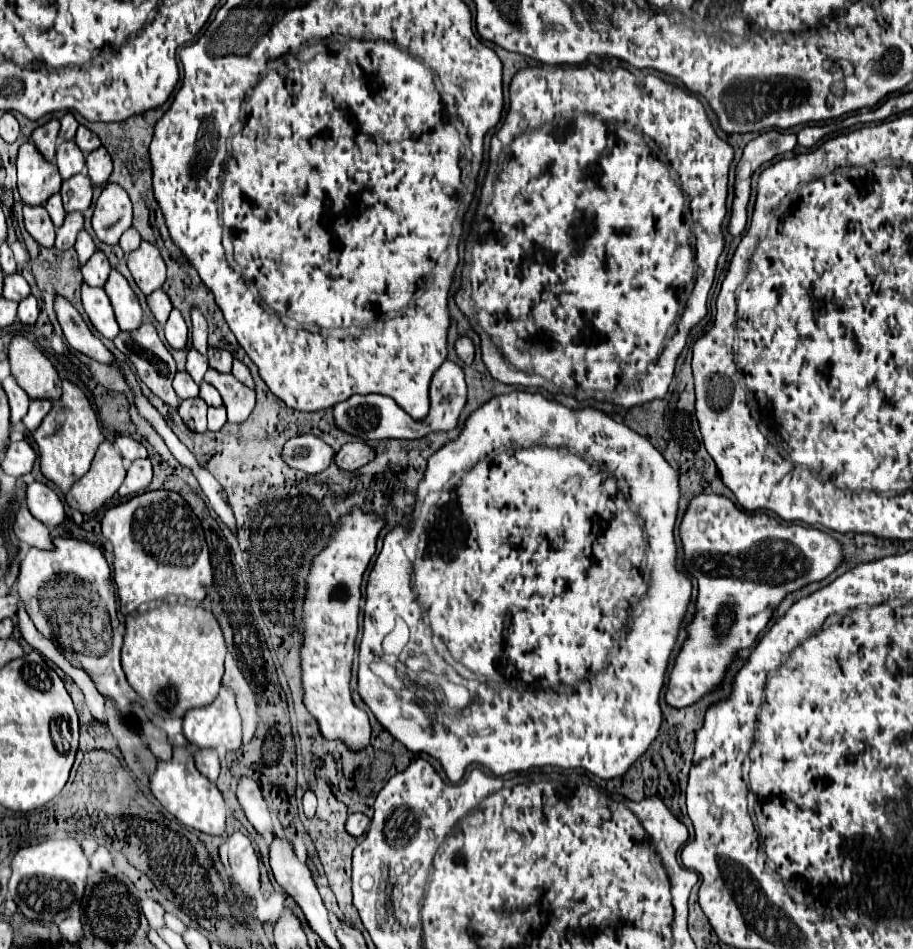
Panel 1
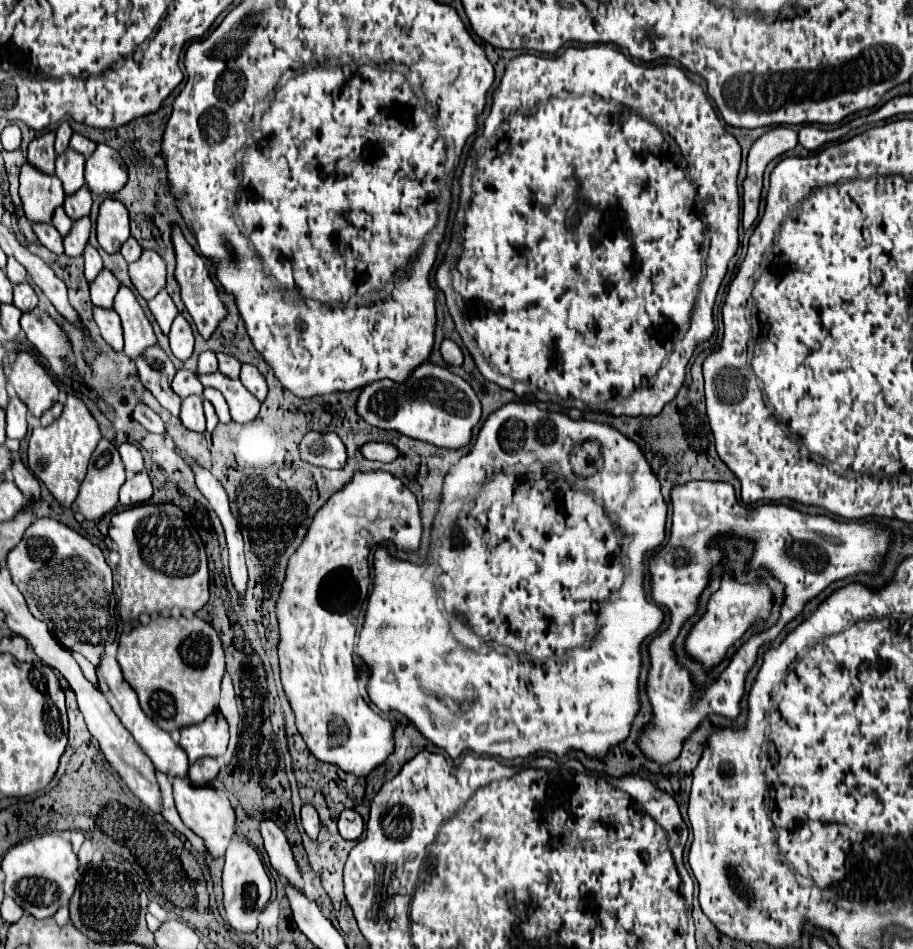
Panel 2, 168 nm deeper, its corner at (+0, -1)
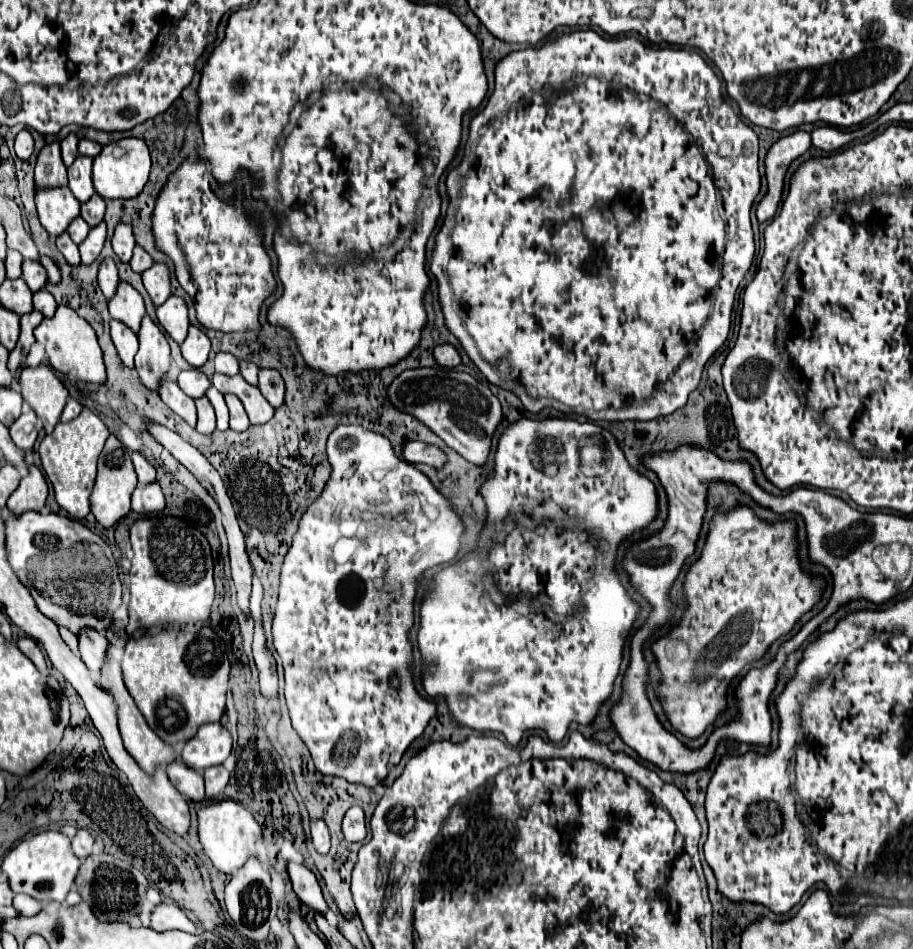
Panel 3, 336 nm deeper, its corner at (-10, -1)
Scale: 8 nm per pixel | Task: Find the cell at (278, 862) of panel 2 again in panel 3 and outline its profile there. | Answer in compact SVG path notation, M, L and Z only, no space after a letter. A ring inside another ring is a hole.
M289 862L287 870L289 870L289 878L291 878L293 890L299 896L299 900L305 902L311 910L315 910L319 914L325 914L327 912L327 902L321 894L321 888L317 884L315 874L311 870L307 870L303 864L297 864L297 862Z

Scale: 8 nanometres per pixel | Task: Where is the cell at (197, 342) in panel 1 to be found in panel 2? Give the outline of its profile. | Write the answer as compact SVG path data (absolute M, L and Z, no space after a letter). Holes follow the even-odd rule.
M173 228L173 246L175 246L175 254L177 254L175 278L177 278L179 286L181 286L181 298L183 298L185 306L187 306L189 314L193 316L193 322L195 322L199 334L207 340L213 334L213 330L217 328L219 320L227 314L227 310L225 310L223 302L219 300L219 294L215 290L215 284L213 284L213 280L209 276L209 270L205 266L205 258L203 256L197 256L193 252L193 248L185 242L185 238L183 238L183 234L181 234L179 228Z

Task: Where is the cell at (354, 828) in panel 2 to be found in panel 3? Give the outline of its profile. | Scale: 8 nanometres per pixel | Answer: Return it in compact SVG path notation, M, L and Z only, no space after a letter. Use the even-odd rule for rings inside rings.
M349 808L343 818L343 836L347 842L363 842L367 836L365 814L361 808Z

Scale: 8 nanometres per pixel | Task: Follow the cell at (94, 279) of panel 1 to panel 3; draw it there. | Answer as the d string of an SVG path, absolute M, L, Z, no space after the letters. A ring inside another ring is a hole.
M121 282L115 294L115 300L109 300L111 318L127 324L135 334L139 332L141 320L145 316L145 304L141 294L127 282Z

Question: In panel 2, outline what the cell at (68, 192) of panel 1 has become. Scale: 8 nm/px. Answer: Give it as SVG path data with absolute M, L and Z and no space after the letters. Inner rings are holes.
M81 186L79 192L67 194L65 202L63 202L63 208L65 208L65 212L71 220L87 216L89 210L91 210L91 192L89 192L89 188Z

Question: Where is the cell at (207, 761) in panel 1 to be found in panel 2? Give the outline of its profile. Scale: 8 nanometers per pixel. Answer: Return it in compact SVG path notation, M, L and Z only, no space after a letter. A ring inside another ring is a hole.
M201 758L189 766L189 780L193 786L207 786L219 772L219 762L215 758Z

